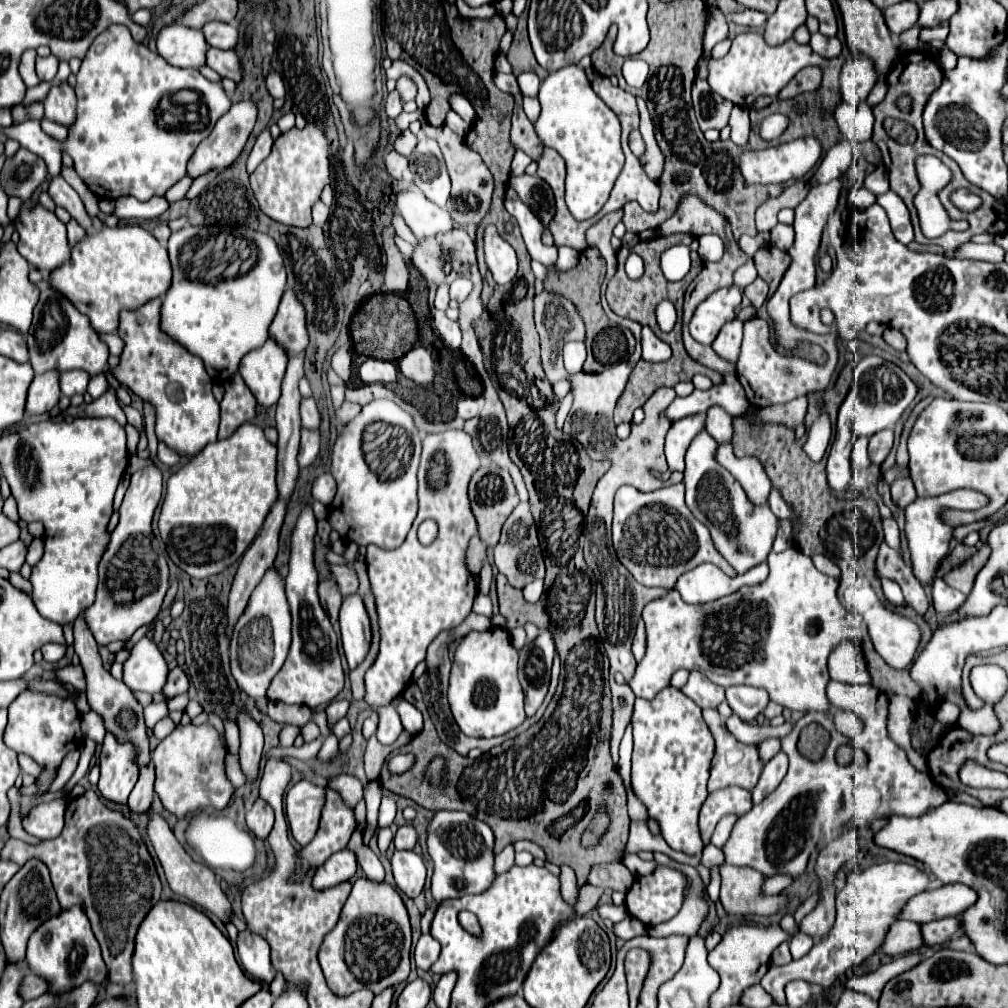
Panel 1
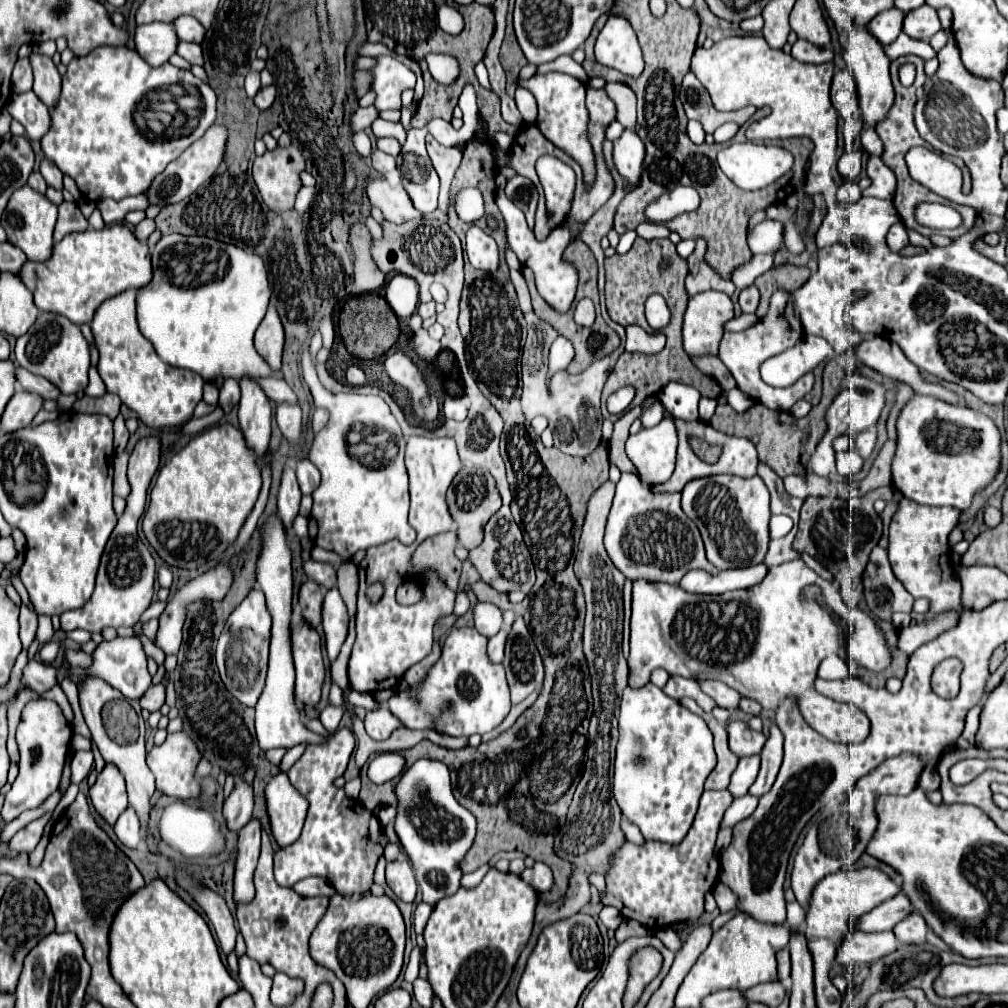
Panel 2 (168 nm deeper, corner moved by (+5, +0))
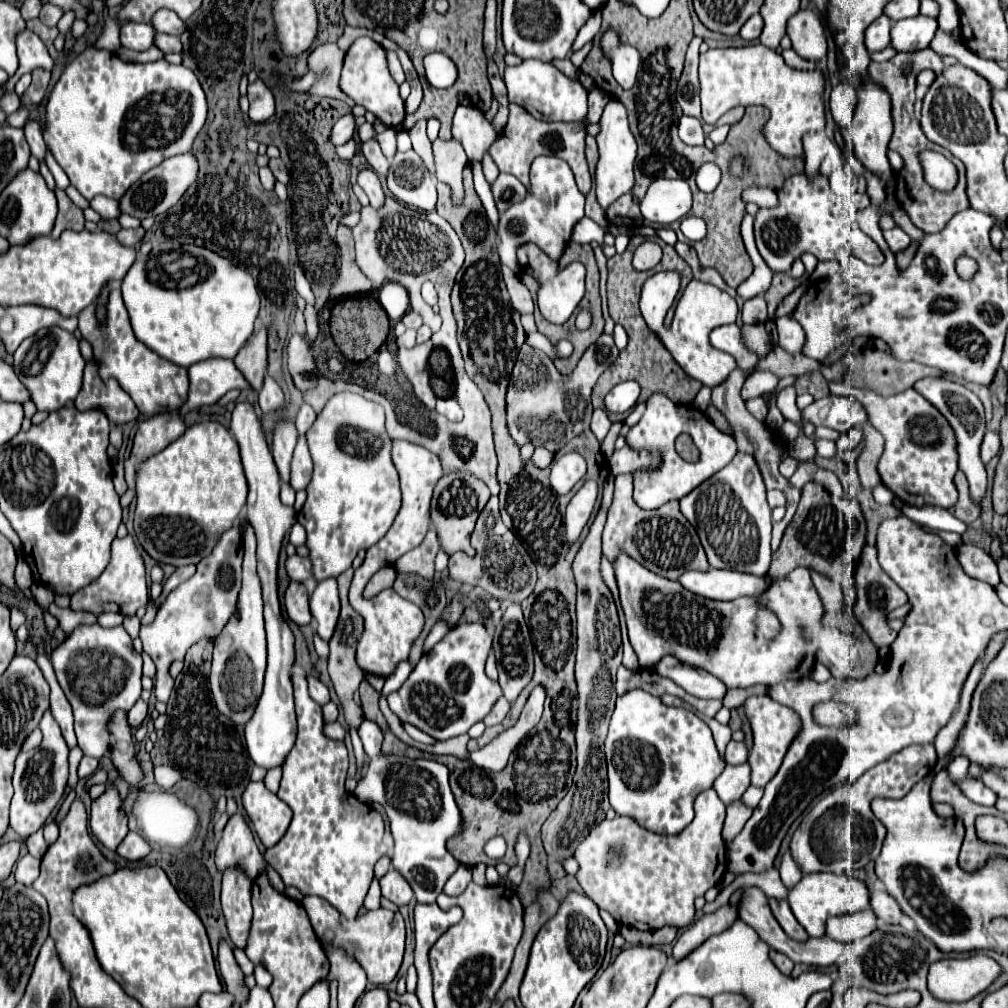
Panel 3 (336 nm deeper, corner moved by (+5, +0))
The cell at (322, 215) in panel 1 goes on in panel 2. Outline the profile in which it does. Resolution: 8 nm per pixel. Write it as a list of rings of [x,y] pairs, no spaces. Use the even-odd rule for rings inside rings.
[[[301,187],[297,193],[294,209],[300,214],[308,213],[316,195],[317,189],[315,187]]]

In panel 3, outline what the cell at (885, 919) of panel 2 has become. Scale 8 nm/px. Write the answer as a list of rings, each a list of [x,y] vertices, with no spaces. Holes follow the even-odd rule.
[[[859,911],[851,915],[831,917],[825,923],[825,935],[841,943],[851,943],[855,939],[867,937],[875,929],[877,929],[877,919],[873,911]]]

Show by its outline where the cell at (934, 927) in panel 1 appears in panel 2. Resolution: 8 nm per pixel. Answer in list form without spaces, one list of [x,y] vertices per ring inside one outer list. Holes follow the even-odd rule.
[[[911,913],[903,923],[899,923],[895,929],[897,941],[903,945],[923,945],[927,941],[927,923],[921,913]]]

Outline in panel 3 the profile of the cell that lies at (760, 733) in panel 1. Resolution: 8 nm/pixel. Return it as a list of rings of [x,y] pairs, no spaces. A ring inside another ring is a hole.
[[[729,741],[727,749],[725,749],[725,763],[727,763],[727,765],[747,763],[747,747],[745,747],[745,743]]]

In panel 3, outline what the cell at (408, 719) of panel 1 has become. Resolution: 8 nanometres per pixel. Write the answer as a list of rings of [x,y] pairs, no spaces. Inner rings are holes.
[[[459,623],[421,661],[395,693],[387,695],[389,709],[423,733],[445,741],[469,731],[501,697],[501,687],[485,675],[485,659],[491,651],[491,635],[483,623]]]

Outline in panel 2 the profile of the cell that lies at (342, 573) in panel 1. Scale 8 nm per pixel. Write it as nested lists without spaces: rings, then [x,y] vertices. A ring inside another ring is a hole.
[[[307,561],[303,565],[305,573],[317,581],[319,585],[323,585],[325,589],[333,589],[337,587],[337,569],[329,563],[319,563],[319,561]]]

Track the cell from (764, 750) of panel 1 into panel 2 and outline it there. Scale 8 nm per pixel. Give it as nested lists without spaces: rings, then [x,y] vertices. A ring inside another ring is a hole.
[[[751,755],[751,757],[743,757],[735,769],[735,775],[731,777],[729,783],[729,791],[735,797],[743,797],[747,795],[749,787],[755,783],[757,773],[759,773],[759,765],[761,765],[761,757],[759,755]]]

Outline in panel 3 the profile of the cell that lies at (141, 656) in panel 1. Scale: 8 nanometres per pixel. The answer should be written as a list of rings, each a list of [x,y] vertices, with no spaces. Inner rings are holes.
[[[99,623],[95,625],[79,625],[75,627],[63,643],[59,643],[53,651],[51,651],[51,663],[57,675],[57,681],[67,697],[67,701],[73,707],[73,717],[75,717],[75,735],[77,735],[77,743],[83,749],[85,755],[101,759],[107,751],[109,751],[109,717],[115,711],[129,711],[139,695],[141,695],[141,655],[133,649],[131,637],[129,633],[123,629],[123,625],[119,627],[101,627]]]

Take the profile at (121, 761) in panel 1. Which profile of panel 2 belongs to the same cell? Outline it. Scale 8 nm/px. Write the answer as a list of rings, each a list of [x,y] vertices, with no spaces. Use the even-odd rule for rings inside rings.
[[[107,763],[103,771],[99,773],[95,785],[89,789],[91,801],[101,817],[109,825],[115,823],[115,819],[125,811],[127,803],[127,793],[125,793],[125,783],[121,771],[113,763]]]

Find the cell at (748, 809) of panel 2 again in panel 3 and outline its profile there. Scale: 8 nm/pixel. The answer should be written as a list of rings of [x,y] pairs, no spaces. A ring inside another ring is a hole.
[[[749,785],[749,789],[743,793],[743,803],[745,805],[749,805],[749,807],[757,807],[759,805],[759,799],[763,797],[763,787],[753,787],[753,785]]]

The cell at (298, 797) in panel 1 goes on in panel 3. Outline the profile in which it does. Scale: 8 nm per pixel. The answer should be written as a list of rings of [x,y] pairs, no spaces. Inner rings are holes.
[[[249,783],[243,791],[243,809],[265,847],[273,847],[291,823],[291,809],[267,791],[263,783]]]

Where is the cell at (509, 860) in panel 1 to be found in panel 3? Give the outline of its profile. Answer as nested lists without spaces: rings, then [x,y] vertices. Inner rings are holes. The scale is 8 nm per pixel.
[[[459,867],[445,883],[445,893],[447,895],[459,895],[463,891],[463,887],[467,887],[467,883],[471,881],[471,869],[469,867]]]

